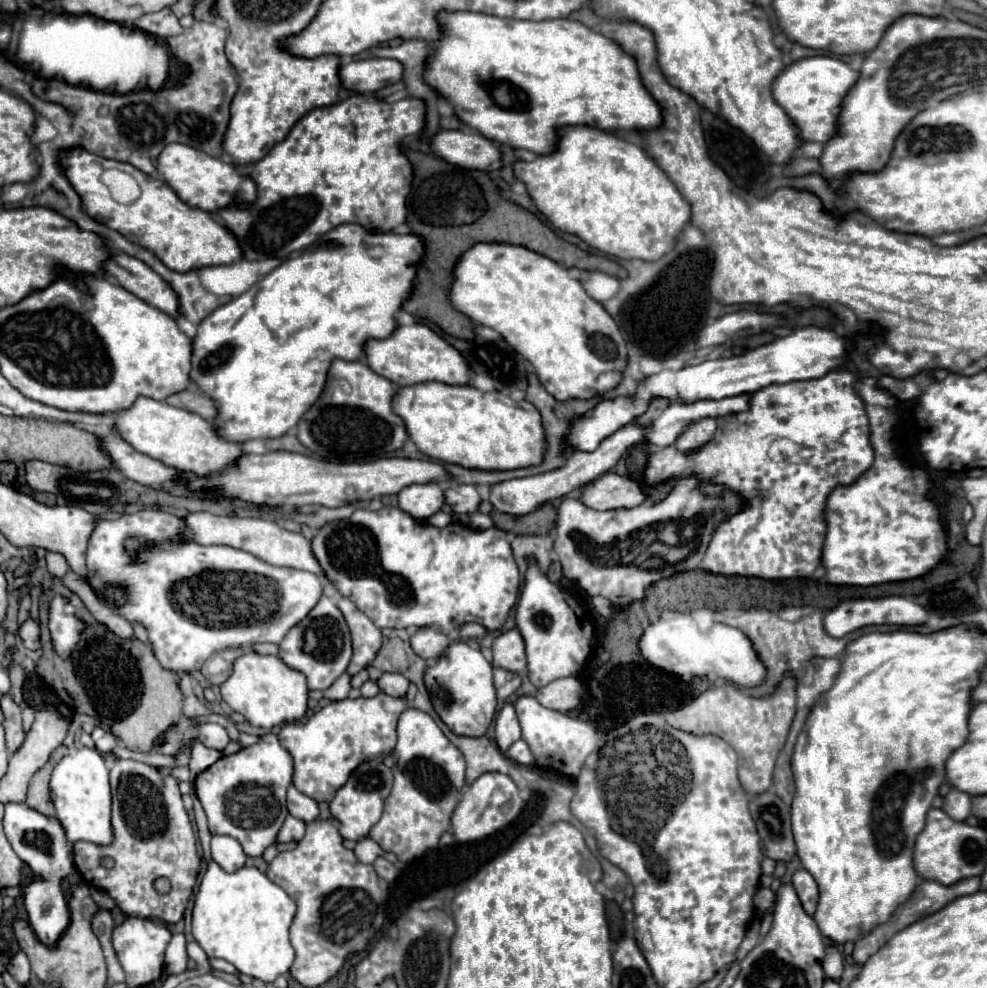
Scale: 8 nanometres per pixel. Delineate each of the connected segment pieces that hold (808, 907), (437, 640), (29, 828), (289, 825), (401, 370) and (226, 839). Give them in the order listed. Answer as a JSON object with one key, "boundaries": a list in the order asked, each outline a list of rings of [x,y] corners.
{"boundaries":[[[[800,868],[794,872],[792,882],[794,882],[794,888],[798,892],[798,898],[804,906],[804,910],[812,916],[816,912],[816,906],[818,906],[818,884],[816,884],[816,880],[812,878],[812,874],[808,870]]],[[[418,628],[412,632],[410,636],[410,646],[412,650],[424,658],[424,660],[434,660],[438,658],[444,648],[450,644],[450,638],[444,636],[444,634],[438,634],[436,630],[432,628]]],[[[6,804],[4,832],[18,858],[32,870],[36,878],[32,884],[26,884],[22,888],[22,902],[28,914],[28,922],[34,934],[38,934],[40,942],[46,942],[46,946],[54,946],[54,942],[58,942],[58,938],[70,924],[68,902],[62,892],[62,880],[76,872],[72,844],[66,840],[66,832],[58,818],[44,816],[28,808],[26,804]]],[[[288,816],[282,830],[278,832],[278,842],[298,842],[304,832],[306,832],[306,822],[302,822],[300,818]]],[[[424,324],[396,326],[396,330],[388,338],[368,340],[364,344],[364,354],[368,366],[376,374],[384,376],[386,380],[398,386],[406,386],[406,384],[410,386],[428,380],[436,380],[444,384],[468,384],[468,378],[472,374],[464,356]]],[[[212,836],[210,854],[212,854],[212,860],[226,872],[236,872],[246,862],[246,854],[240,842],[230,836]]]]}

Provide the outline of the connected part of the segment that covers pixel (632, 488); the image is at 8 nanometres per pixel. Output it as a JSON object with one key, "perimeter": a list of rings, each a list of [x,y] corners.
{"perimeter":[[[614,472],[602,474],[598,480],[586,484],[580,492],[580,502],[594,510],[634,508],[646,500],[644,486],[632,478]]]}

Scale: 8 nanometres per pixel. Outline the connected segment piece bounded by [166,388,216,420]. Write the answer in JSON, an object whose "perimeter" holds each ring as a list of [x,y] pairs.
{"perimeter":[[[188,388],[188,390],[176,392],[176,394],[168,396],[166,402],[172,404],[172,406],[178,406],[178,408],[184,408],[188,412],[194,412],[194,414],[206,418],[206,420],[212,420],[216,416],[214,402],[206,394],[202,394],[202,392],[194,390],[194,388],[192,390]]]}

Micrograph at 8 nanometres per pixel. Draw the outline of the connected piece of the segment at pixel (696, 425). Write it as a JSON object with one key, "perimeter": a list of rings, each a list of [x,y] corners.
{"perimeter":[[[702,418],[698,422],[692,422],[690,426],[686,426],[686,430],[678,436],[676,440],[676,448],[680,452],[692,452],[698,450],[700,446],[704,446],[706,442],[712,440],[716,432],[716,420],[714,418]]]}

